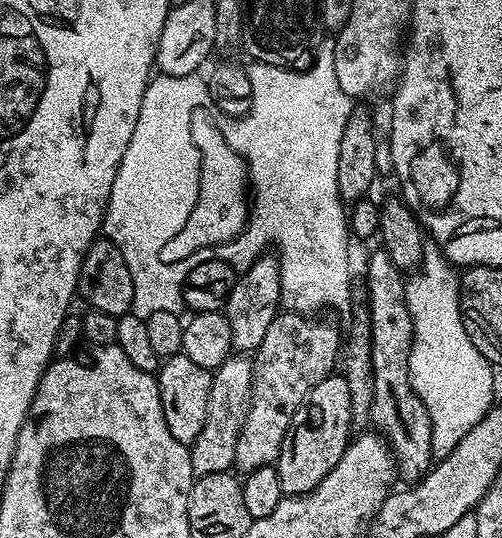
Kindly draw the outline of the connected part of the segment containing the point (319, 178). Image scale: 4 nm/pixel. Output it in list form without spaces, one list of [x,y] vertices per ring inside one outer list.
[[[331,42],[320,44],[319,51],[315,54],[314,64],[306,72],[293,72],[289,68],[278,68],[272,64],[255,62],[247,68],[247,77],[251,84],[271,84],[271,148],[267,150],[267,168],[265,170],[273,170],[273,188],[269,188],[271,184],[259,184],[259,178],[257,178],[257,186],[249,186],[250,191],[253,193],[253,203],[250,205],[247,214],[247,225],[241,230],[241,234],[237,234],[237,238],[233,238],[228,244],[218,244],[212,248],[201,250],[197,254],[189,254],[189,258],[185,258],[181,262],[173,262],[172,264],[162,264],[159,261],[159,246],[166,242],[170,233],[179,232],[181,226],[185,226],[185,222],[189,218],[189,214],[193,214],[193,206],[197,202],[197,194],[199,193],[199,151],[197,150],[197,146],[193,146],[191,119],[197,109],[204,107],[208,103],[207,81],[199,74],[193,76],[164,76],[159,74],[148,82],[145,94],[141,98],[141,114],[137,114],[137,126],[133,126],[133,138],[129,138],[129,146],[125,150],[125,158],[121,158],[121,162],[119,163],[117,178],[113,178],[113,190],[107,199],[107,213],[103,215],[101,232],[106,239],[113,241],[117,246],[117,250],[121,250],[121,258],[125,258],[125,266],[129,266],[129,274],[133,274],[133,306],[131,307],[131,312],[145,321],[158,312],[182,313],[184,311],[183,280],[189,274],[189,270],[193,270],[193,266],[201,266],[201,262],[220,260],[221,262],[229,262],[229,266],[233,266],[236,273],[244,272],[246,268],[253,266],[253,262],[257,262],[259,257],[268,251],[267,243],[274,236],[276,242],[279,243],[277,255],[279,258],[279,269],[281,270],[281,290],[283,291],[281,304],[286,311],[315,314],[318,313],[315,312],[318,308],[349,307],[348,309],[350,309],[352,307],[351,260],[347,257],[349,216],[340,201],[339,191],[337,190],[337,153],[340,152],[343,136],[347,133],[347,125],[353,111],[353,105],[351,105],[353,104],[353,100],[352,97],[345,94],[345,90],[341,90],[341,85],[337,82],[335,45]]]

